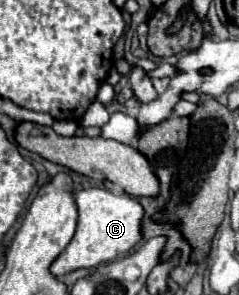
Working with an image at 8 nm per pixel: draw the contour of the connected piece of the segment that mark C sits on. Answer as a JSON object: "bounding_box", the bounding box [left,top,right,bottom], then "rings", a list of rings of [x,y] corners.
{"bounding_box":[50,188,142,278],"rings":[[[86,188],[76,194],[76,208],[78,208],[78,228],[72,242],[66,250],[52,262],[50,272],[60,278],[78,268],[94,268],[104,262],[116,260],[118,256],[128,254],[134,244],[140,240],[140,216],[142,206],[128,198],[112,194],[106,188]]]}

